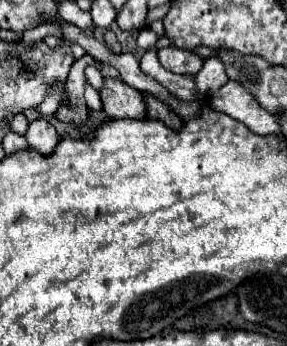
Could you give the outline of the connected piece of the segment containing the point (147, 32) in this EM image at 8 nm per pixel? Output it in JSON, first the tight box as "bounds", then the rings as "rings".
{"bounds":[137,28,157,50],"rings":[[[143,28],[141,32],[139,32],[139,38],[137,38],[137,42],[139,42],[139,46],[143,48],[143,50],[149,50],[149,48],[155,48],[155,42],[157,42],[157,34],[151,30],[151,28]]]}

